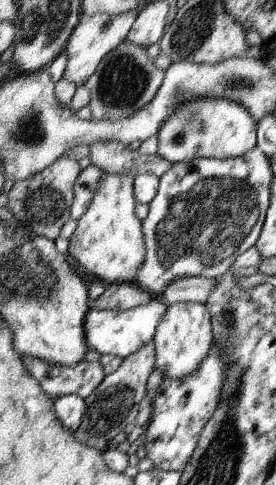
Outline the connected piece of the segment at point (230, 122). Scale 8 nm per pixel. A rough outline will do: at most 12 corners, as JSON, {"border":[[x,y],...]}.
{"border":[[199,98],[158,133],[172,164],[236,158],[256,147],[241,104]]}

